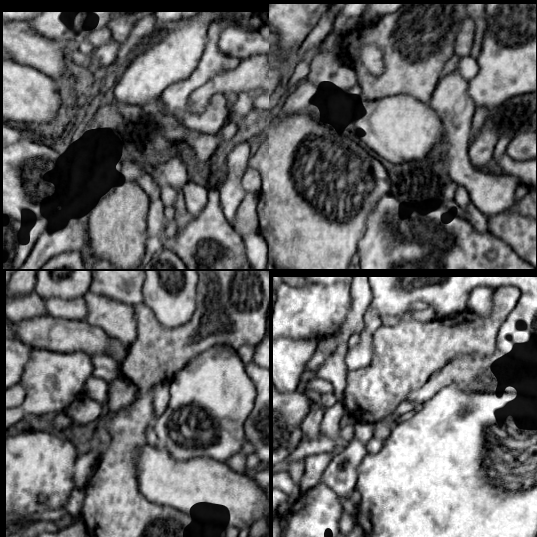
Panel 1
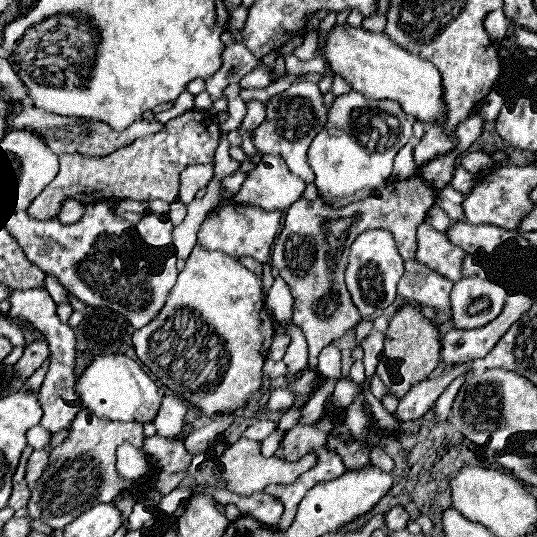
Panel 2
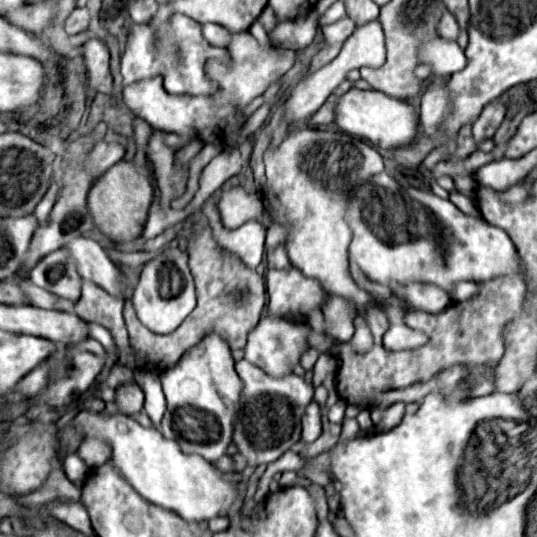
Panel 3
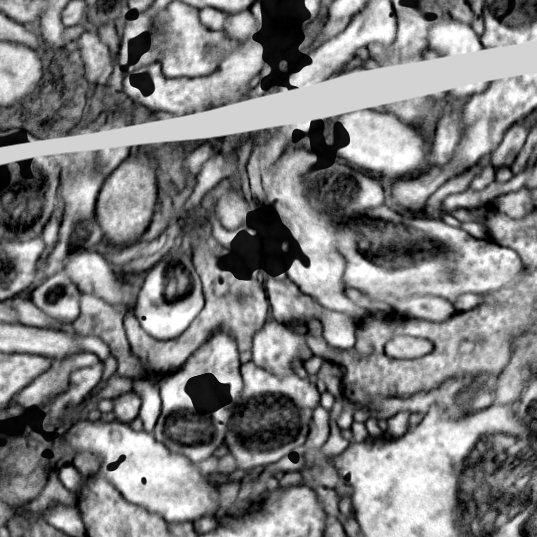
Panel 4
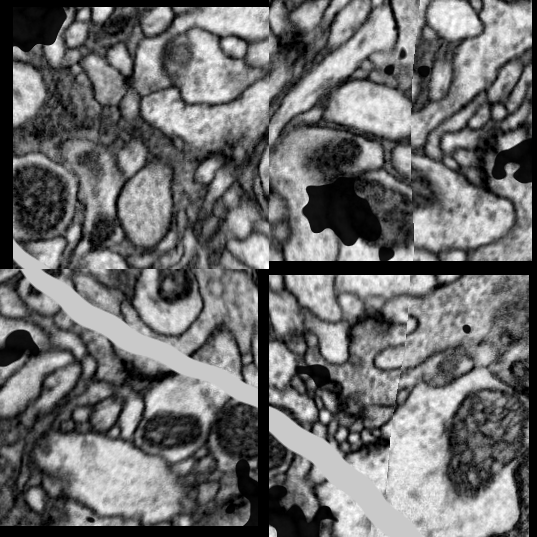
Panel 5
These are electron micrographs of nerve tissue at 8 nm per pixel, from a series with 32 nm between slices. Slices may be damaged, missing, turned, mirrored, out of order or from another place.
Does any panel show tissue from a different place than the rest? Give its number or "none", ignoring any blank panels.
none

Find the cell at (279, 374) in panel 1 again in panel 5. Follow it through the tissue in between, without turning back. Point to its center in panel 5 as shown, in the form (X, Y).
(275, 365)

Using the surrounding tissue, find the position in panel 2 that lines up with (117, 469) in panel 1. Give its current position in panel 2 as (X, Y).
(457, 100)

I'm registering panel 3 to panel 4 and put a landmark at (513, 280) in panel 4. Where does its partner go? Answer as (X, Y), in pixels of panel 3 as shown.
(503, 265)

